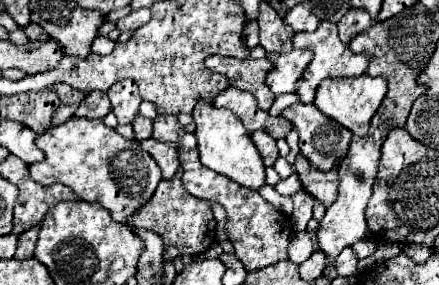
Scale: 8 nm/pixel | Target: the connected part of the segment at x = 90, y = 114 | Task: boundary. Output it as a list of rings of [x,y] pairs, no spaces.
[[[91,92],[83,104],[79,104],[75,116],[77,118],[103,118],[109,112],[109,100],[105,92]]]

